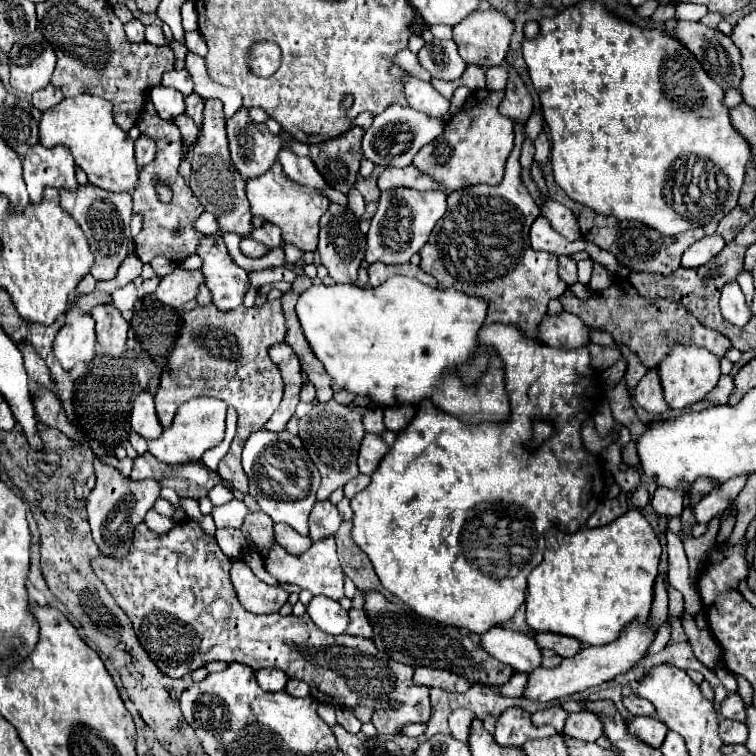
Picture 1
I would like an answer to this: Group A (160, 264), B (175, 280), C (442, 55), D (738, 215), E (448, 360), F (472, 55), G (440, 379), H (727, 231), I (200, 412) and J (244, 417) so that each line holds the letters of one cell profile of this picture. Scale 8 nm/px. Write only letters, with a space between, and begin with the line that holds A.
A
B
C
D H
E G
F
I
J

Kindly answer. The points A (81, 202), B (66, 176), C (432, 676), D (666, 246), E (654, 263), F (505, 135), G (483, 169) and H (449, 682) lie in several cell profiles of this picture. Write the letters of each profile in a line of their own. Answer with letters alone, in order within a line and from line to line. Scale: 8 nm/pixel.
A
B
C H
D E
F G

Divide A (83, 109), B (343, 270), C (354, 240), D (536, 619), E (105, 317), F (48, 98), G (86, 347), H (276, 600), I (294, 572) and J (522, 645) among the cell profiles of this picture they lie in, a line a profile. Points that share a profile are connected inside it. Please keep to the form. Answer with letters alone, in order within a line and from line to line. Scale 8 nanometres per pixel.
A
B C
D
E
F
G
H
I
J

